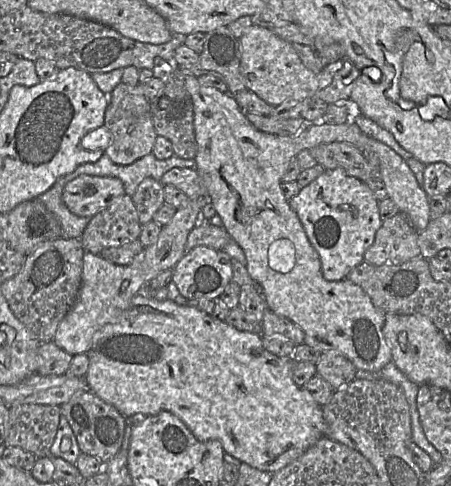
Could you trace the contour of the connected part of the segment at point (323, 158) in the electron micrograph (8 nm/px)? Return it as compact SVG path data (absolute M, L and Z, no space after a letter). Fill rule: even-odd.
M330 142L310 149L317 163L326 169L343 169L362 181L380 177L380 170L372 166L361 151L347 142Z

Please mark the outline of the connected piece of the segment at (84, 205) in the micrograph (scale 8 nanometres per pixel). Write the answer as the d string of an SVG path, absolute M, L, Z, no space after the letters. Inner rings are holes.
M83 174L65 185L62 201L71 213L91 218L107 207L112 199L123 195L125 190L120 179Z

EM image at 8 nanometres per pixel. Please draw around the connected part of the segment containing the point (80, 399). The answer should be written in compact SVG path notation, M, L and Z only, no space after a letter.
M90 390L75 394L59 406L61 414L68 420L82 453L94 456L106 464L119 451L126 425L126 418L111 404Z

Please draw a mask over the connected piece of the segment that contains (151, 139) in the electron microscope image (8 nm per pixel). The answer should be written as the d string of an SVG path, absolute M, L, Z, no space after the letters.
M109 103L104 126L111 132L112 141L105 153L113 163L130 165L151 154L158 134L151 114L145 118L118 117L114 105Z

